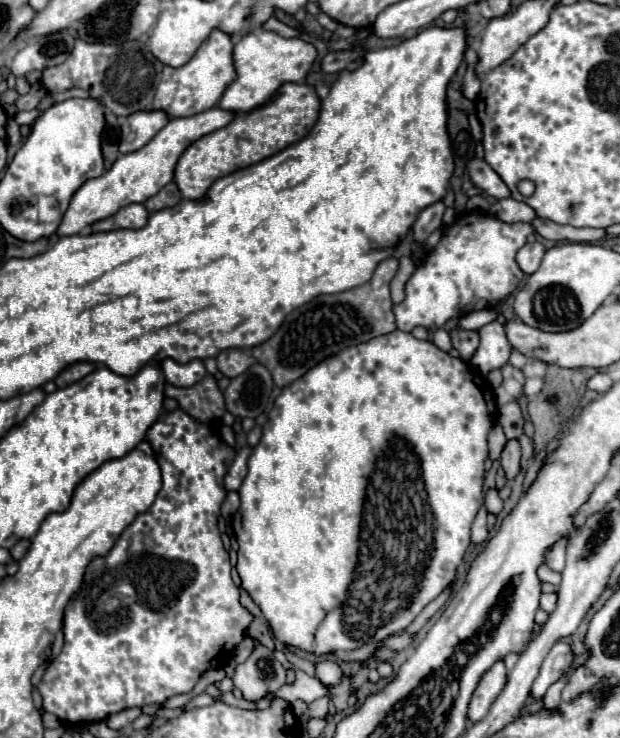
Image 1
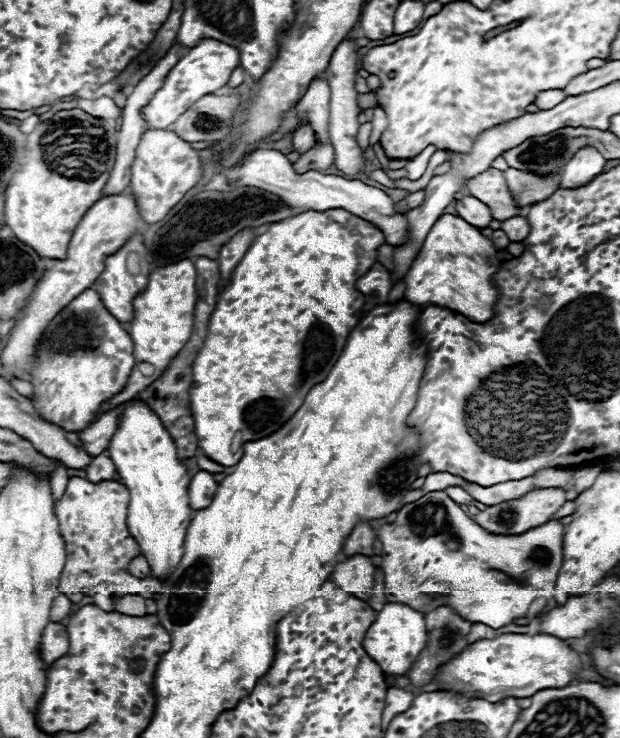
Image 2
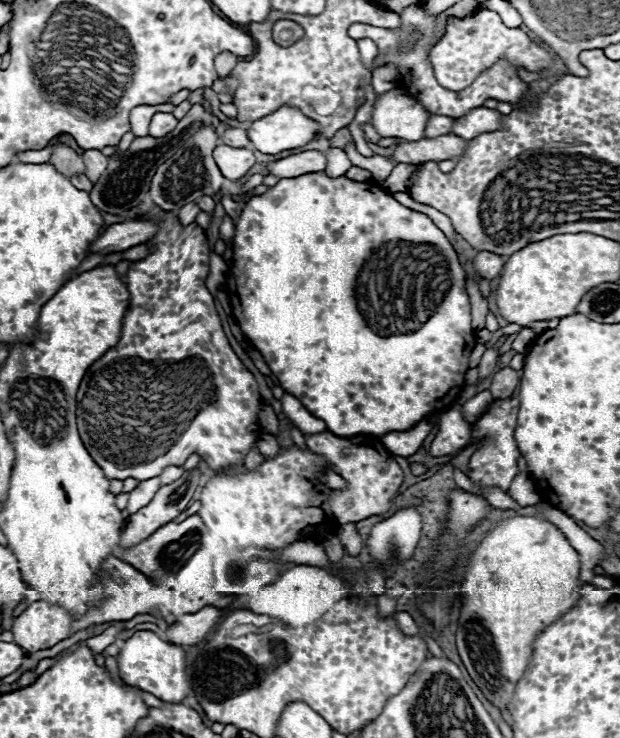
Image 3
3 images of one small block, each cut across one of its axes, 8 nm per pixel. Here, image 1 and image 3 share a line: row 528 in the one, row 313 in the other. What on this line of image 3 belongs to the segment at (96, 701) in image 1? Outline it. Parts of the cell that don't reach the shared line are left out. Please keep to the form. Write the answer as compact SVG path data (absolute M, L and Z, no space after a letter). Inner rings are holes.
M152 210L144 220L158 224L158 232L144 242L150 248L146 258L132 262L128 268L126 284L130 292L130 308L122 320L122 336L118 344L96 360L80 382L76 394L80 438L110 480L154 478L166 466L184 464L192 452L198 452L212 470L226 472L242 464L246 452L258 440L258 408L262 404L258 384L232 350L222 330L214 298L204 284L210 254L204 230L196 222L182 226L178 216L168 210ZM132 356L160 360L162 366L126 366L126 358Z

